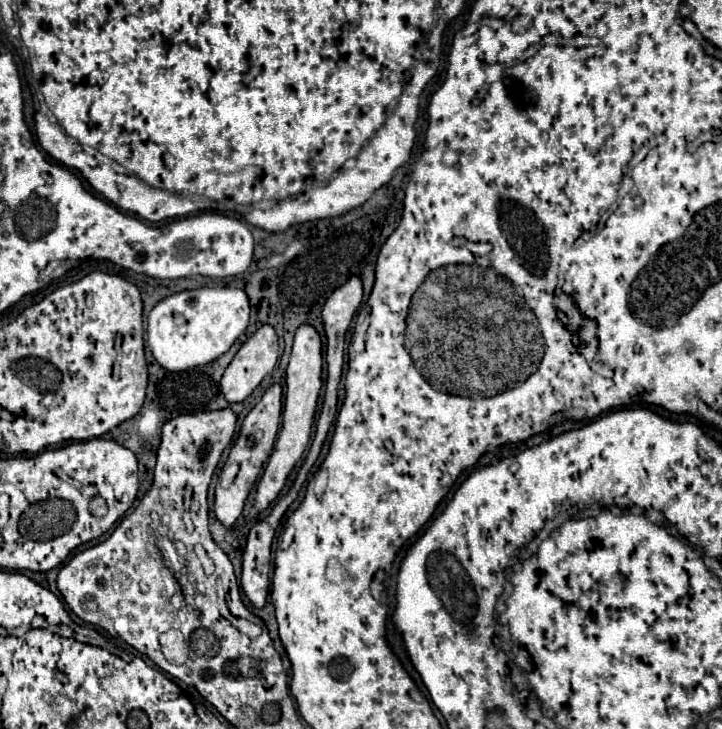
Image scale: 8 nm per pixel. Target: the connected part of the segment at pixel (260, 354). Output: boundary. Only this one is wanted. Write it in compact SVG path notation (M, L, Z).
M263 325L255 335L251 335L241 349L237 351L237 355L233 357L233 361L229 363L229 367L225 369L223 377L221 377L221 391L225 395L225 399L229 403L237 403L243 401L247 395L253 393L253 389L263 381L265 375L269 375L273 371L273 367L279 361L279 343L277 343L277 333L271 325Z

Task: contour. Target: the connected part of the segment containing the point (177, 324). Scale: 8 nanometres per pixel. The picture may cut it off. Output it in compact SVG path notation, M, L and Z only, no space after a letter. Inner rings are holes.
M201 287L195 291L181 291L181 293L165 297L151 309L151 313L147 317L147 345L153 353L153 357L157 359L157 363L167 371L185 371L191 367L207 365L207 363L215 361L217 357L221 357L239 339L239 335L247 329L249 315L251 315L251 305L249 305L249 297L243 289Z

